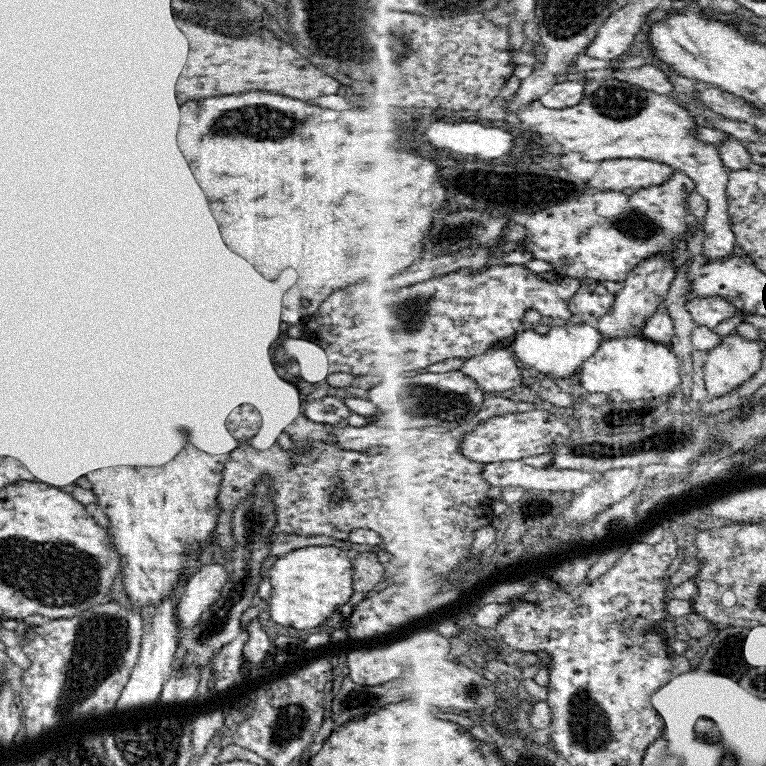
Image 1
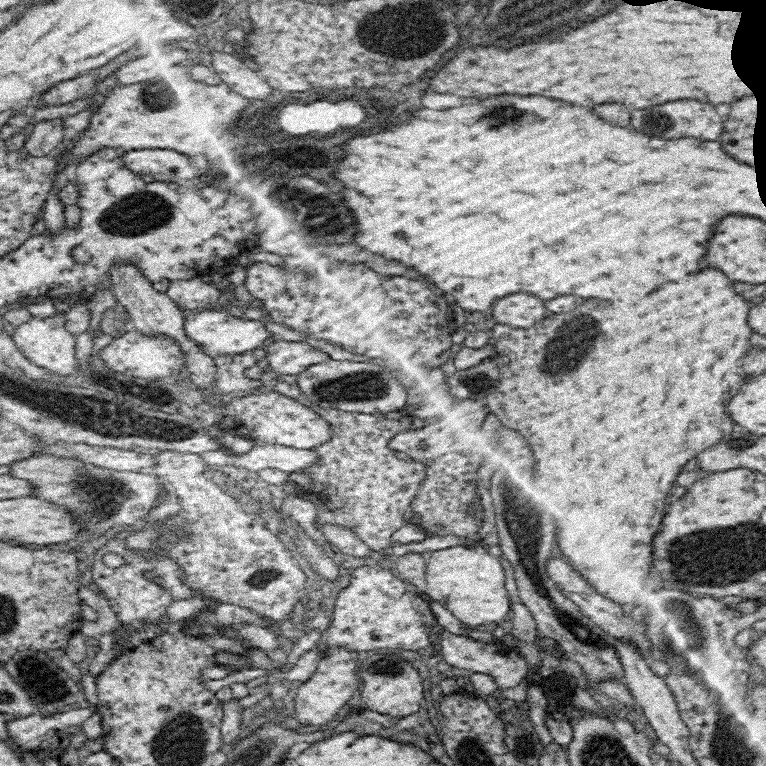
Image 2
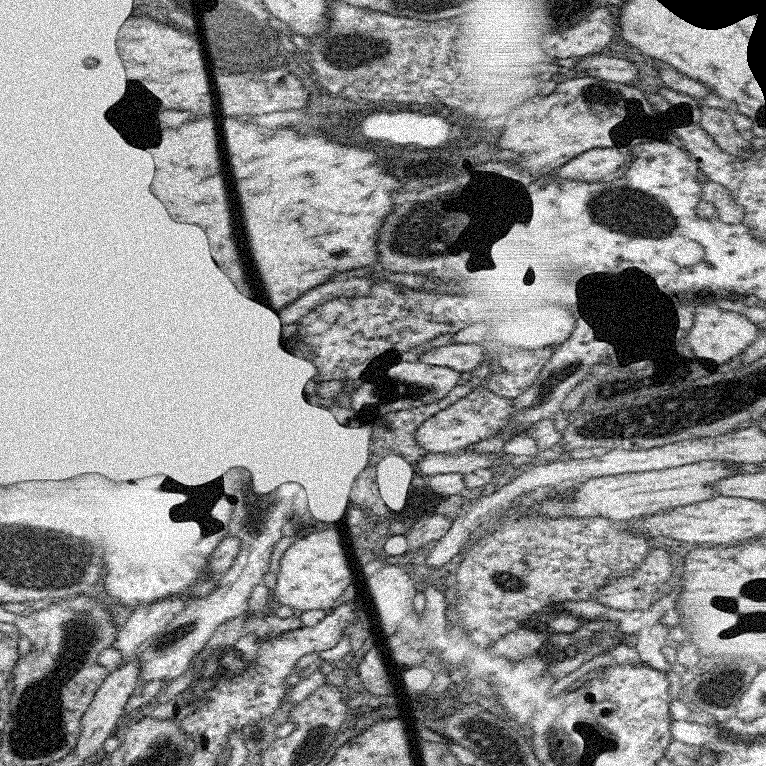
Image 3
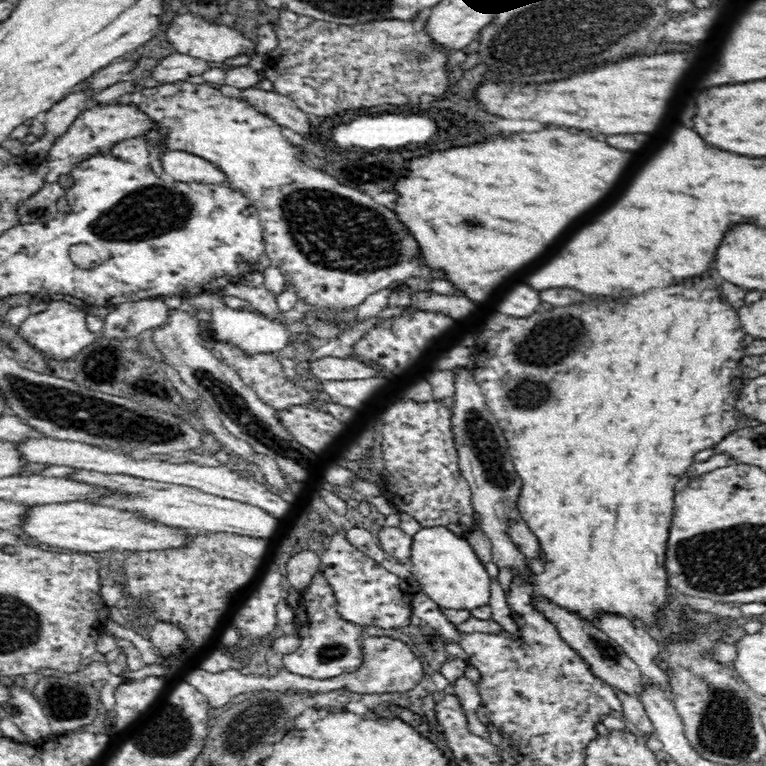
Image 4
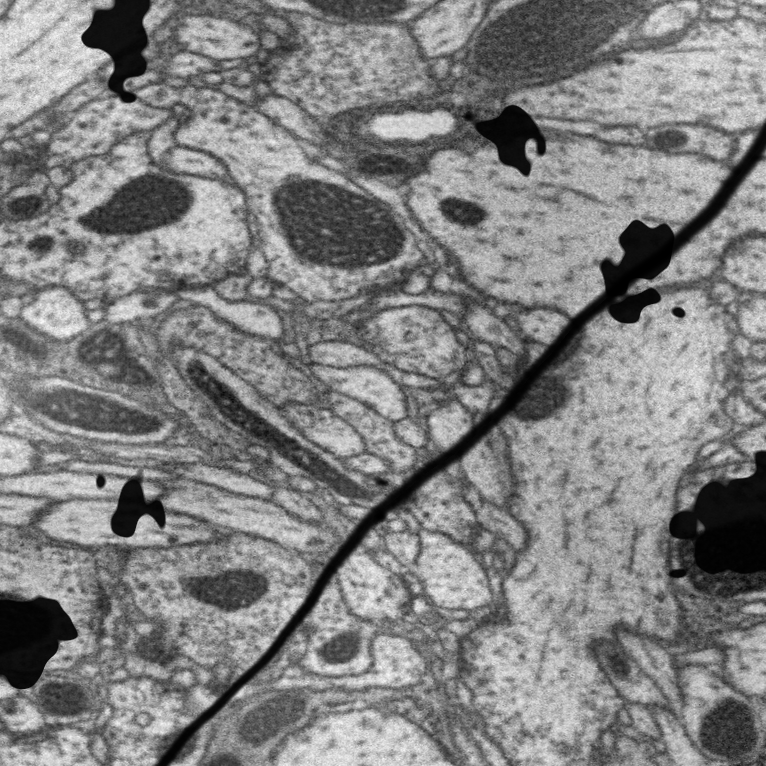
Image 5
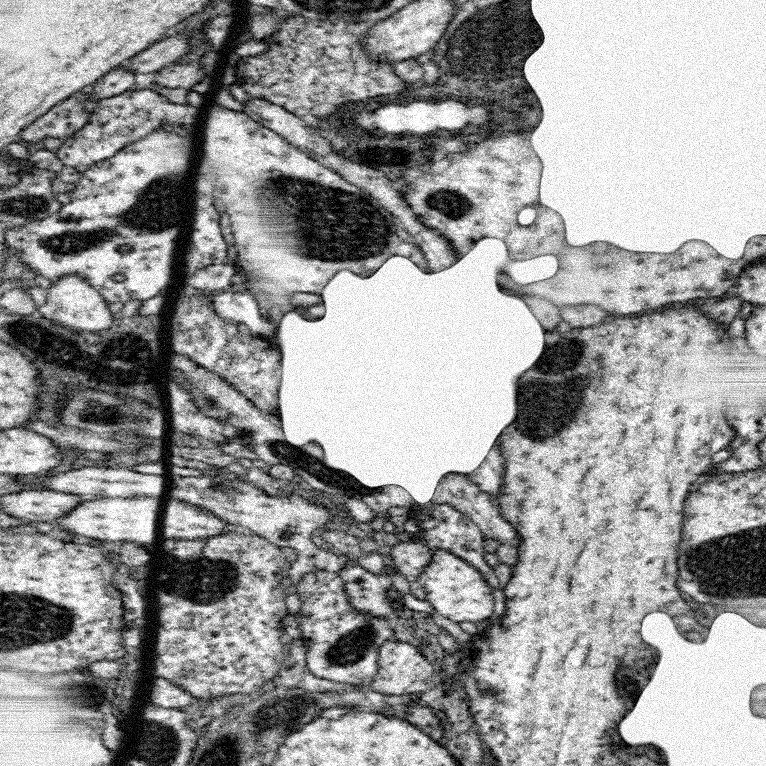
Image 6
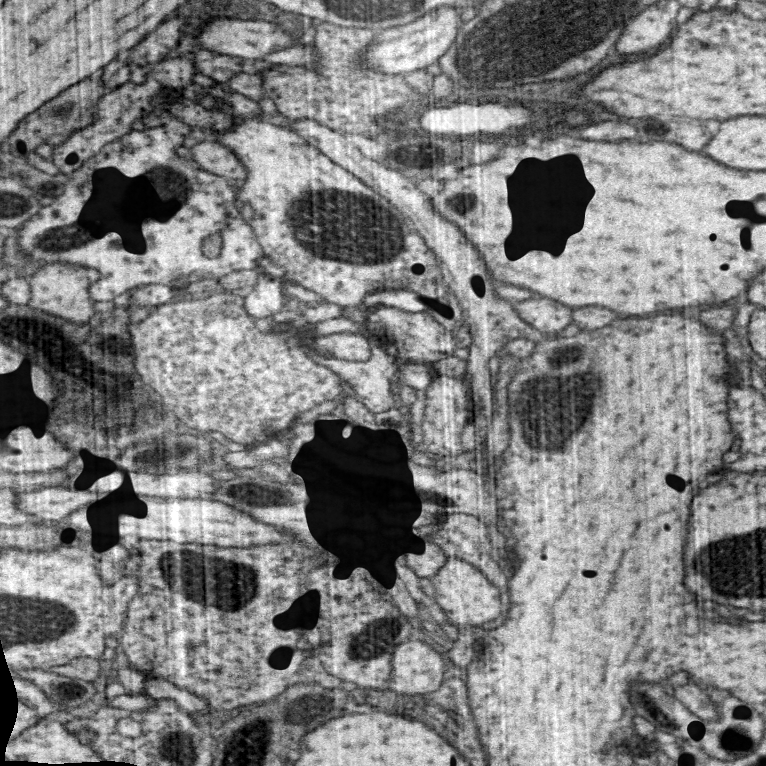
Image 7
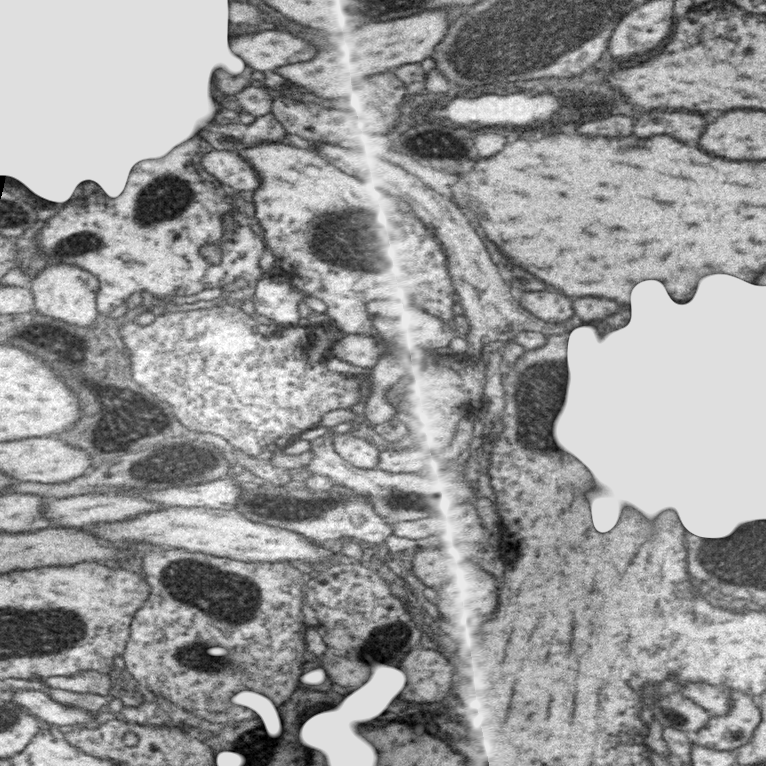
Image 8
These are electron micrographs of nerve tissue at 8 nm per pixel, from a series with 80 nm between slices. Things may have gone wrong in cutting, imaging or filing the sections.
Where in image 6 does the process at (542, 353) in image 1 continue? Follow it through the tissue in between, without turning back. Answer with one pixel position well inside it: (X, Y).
(241, 309)

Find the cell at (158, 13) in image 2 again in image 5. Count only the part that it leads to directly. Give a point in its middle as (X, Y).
(222, 39)

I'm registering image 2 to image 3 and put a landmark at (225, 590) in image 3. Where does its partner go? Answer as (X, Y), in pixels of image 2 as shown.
(555, 604)

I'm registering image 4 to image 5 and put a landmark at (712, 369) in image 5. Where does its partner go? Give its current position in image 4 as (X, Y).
(713, 371)

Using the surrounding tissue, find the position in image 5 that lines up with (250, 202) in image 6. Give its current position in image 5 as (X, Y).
(276, 210)

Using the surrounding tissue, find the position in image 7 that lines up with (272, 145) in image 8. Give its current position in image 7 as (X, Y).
(270, 135)

